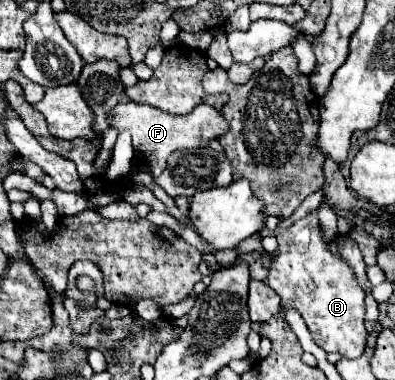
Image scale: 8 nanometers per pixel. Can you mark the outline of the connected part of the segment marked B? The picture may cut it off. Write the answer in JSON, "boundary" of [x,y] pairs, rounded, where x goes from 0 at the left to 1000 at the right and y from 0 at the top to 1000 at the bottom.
{"boundary":[[[787,561],[772,576],[752,582],[747,592],[737,592],[727,608],[701,618],[706,634],[706,661],[686,692],[686,713],[681,713],[681,755],[701,766],[701,776],[711,776],[711,797],[716,808],[742,808],[762,824],[767,845],[777,850],[797,903],[823,918],[828,929],[863,929],[868,939],[914,939],[924,924],[924,892],[929,892],[929,871],[919,855],[919,834],[924,834],[924,771],[909,761],[899,724],[889,724],[889,703],[853,671],[838,671],[828,655],[828,639],[818,634],[813,618],[813,597],[808,597],[808,576]]]}

